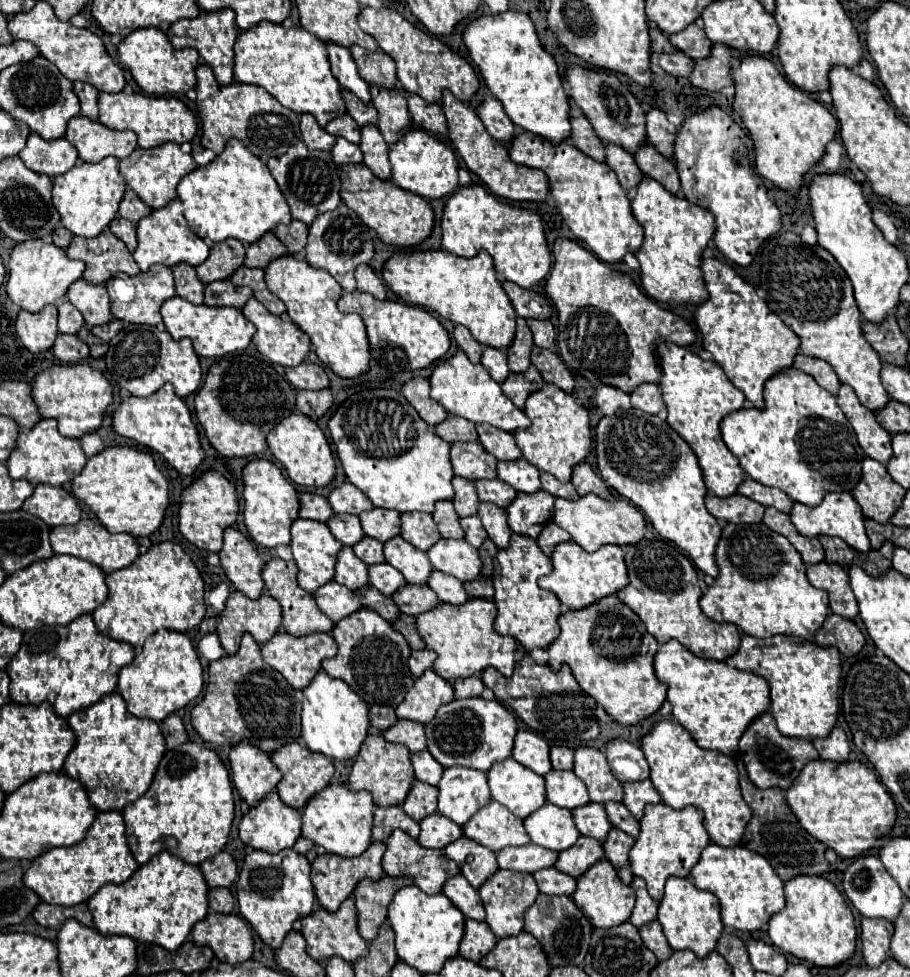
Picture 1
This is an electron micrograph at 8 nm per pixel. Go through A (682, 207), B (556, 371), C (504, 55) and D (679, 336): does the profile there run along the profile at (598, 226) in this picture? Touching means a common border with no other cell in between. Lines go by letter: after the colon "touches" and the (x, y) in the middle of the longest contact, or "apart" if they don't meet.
A: touches (638, 223)
B: apart
C: touches (543, 137)
D: touches (593, 252)

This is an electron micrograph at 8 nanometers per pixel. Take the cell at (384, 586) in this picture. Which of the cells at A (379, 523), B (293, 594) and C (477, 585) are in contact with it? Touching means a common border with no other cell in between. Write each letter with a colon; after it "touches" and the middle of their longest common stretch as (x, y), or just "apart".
A: apart
B: apart
C: apart

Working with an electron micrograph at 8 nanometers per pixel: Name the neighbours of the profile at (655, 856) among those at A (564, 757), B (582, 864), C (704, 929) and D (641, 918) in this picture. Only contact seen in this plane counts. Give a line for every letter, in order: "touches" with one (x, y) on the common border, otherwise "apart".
A: apart
B: apart
C: touches (665, 883)
D: touches (646, 888)

